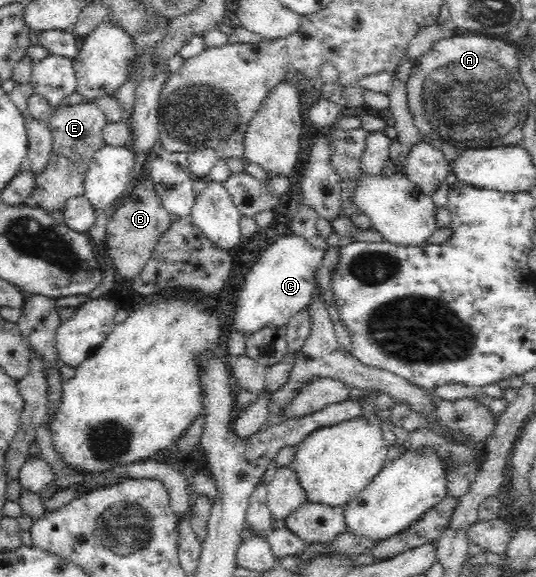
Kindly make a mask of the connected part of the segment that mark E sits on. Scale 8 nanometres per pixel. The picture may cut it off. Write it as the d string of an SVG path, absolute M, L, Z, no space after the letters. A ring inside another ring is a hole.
M94 102L74 104L53 111L53 116L46 123L52 133L53 150L46 172L35 177L31 204L43 207L44 211L60 210L68 198L84 194L83 176L95 152L105 145L103 129L107 124L104 113Z

